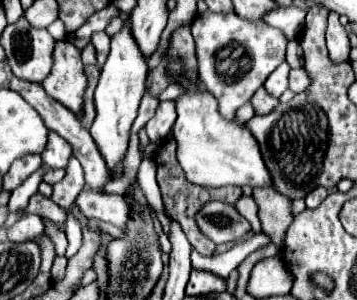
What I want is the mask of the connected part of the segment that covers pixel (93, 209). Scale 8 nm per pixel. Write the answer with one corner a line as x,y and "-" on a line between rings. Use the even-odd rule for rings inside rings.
87,187
77,195
75,205
79,207
81,215
85,215
87,219
107,221
119,229
123,229
127,225
127,221
133,217
133,211
131,211
129,203
125,201
125,197
103,195
103,193
91,191

